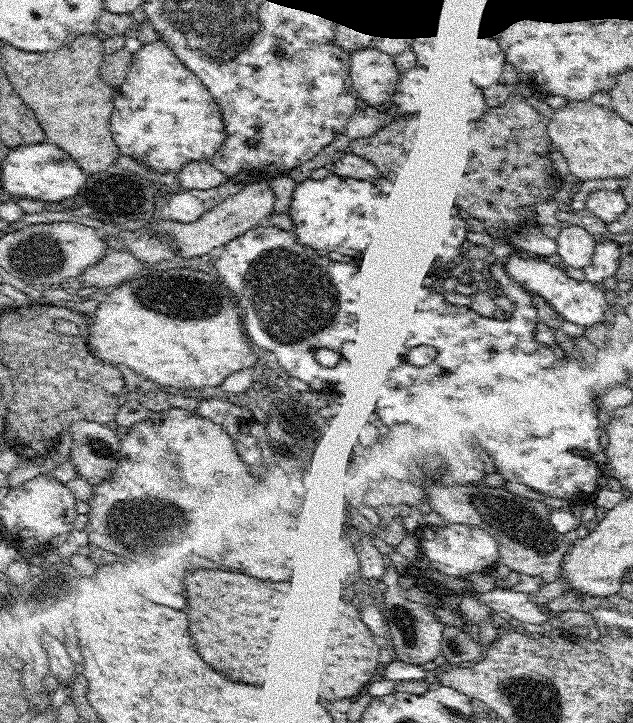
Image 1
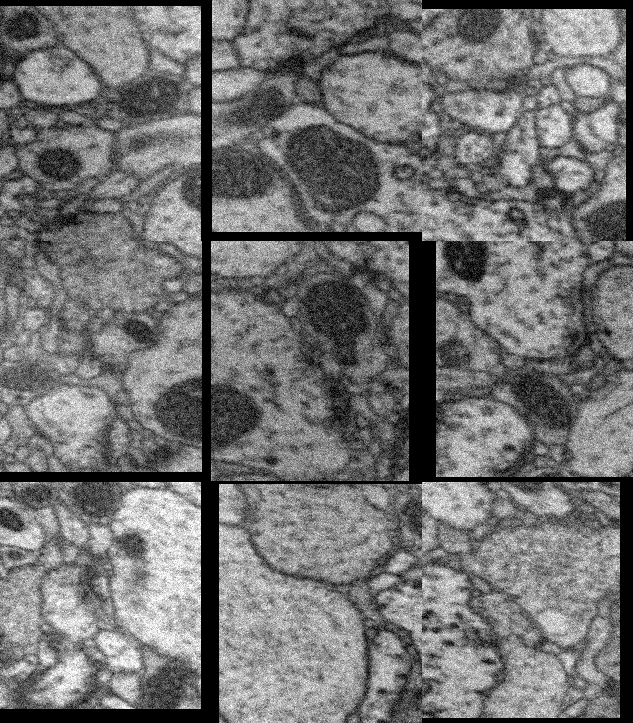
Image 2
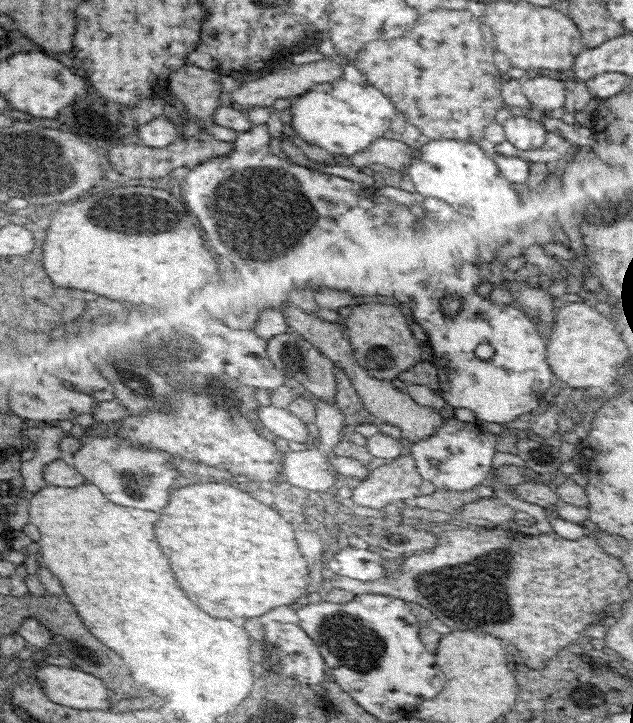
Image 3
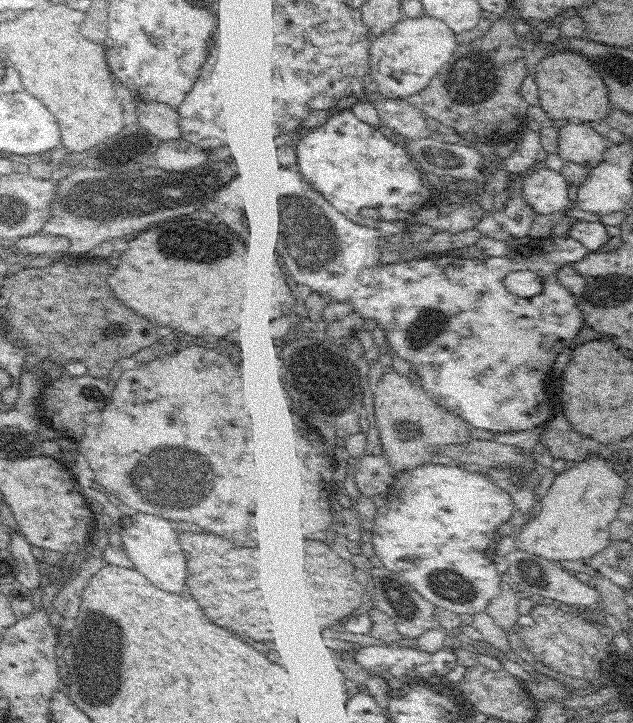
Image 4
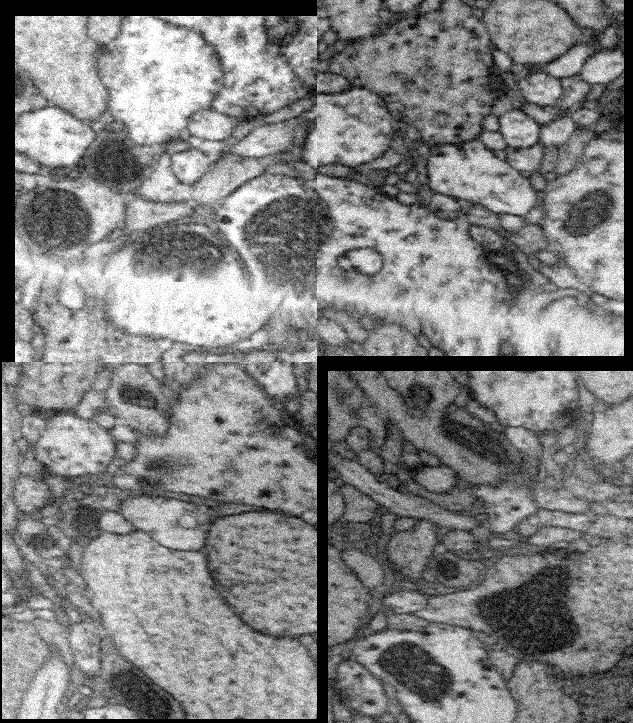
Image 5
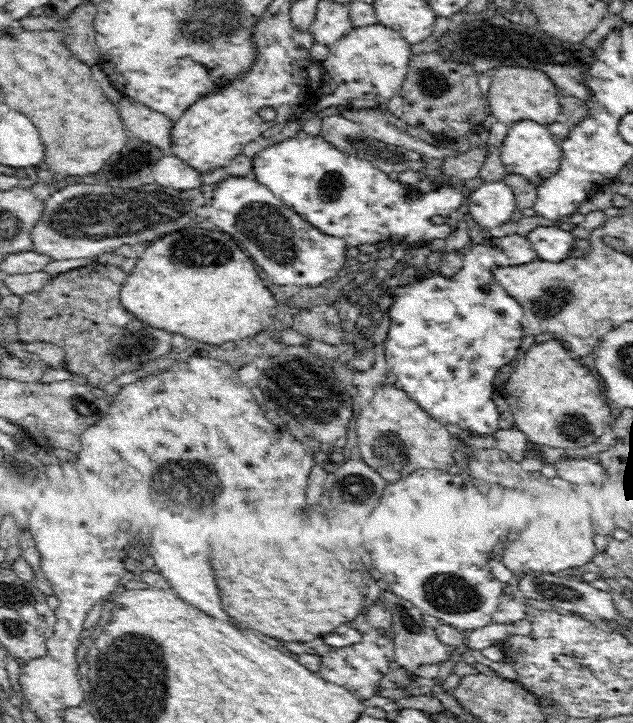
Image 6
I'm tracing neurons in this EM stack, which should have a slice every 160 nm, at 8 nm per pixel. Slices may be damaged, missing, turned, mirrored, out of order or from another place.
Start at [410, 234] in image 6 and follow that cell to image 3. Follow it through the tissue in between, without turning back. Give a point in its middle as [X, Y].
[345, 117]

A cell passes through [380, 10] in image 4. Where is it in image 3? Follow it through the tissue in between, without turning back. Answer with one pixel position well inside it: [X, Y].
[366, 7]

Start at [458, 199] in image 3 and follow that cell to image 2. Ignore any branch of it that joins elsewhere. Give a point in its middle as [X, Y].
[572, 175]

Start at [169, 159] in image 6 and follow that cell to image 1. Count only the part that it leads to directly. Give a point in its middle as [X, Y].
[186, 206]

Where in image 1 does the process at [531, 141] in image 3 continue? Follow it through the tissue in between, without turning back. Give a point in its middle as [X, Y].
[576, 247]

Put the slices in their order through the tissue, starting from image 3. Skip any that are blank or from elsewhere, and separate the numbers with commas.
3, 5, 1, 2, 4, 6

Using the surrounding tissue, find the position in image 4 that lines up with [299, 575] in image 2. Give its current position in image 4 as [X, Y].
[229, 639]

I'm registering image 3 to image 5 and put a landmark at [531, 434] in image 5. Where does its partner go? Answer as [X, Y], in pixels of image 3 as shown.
[488, 413]

